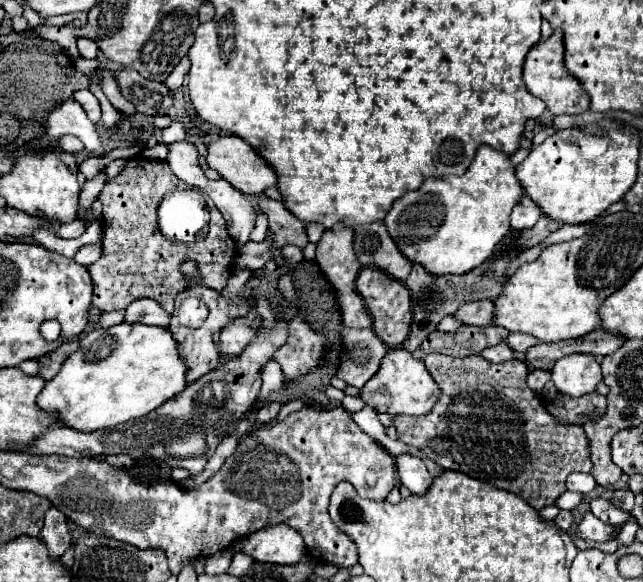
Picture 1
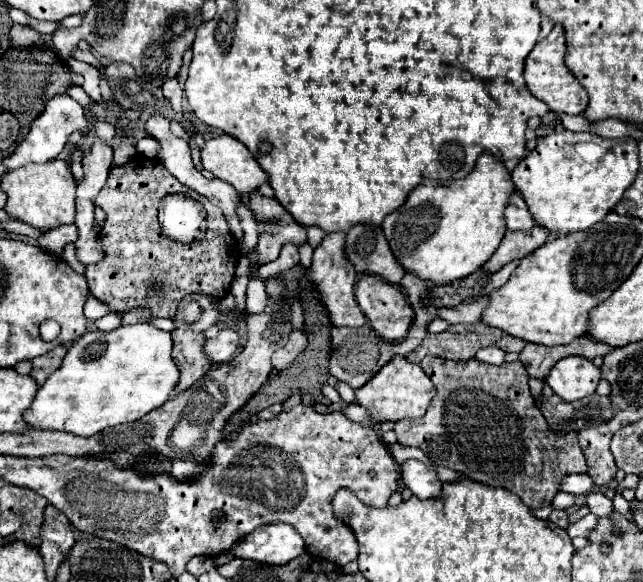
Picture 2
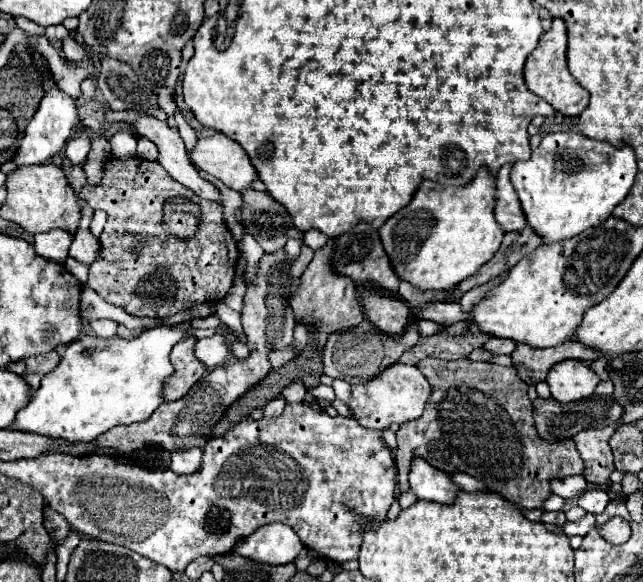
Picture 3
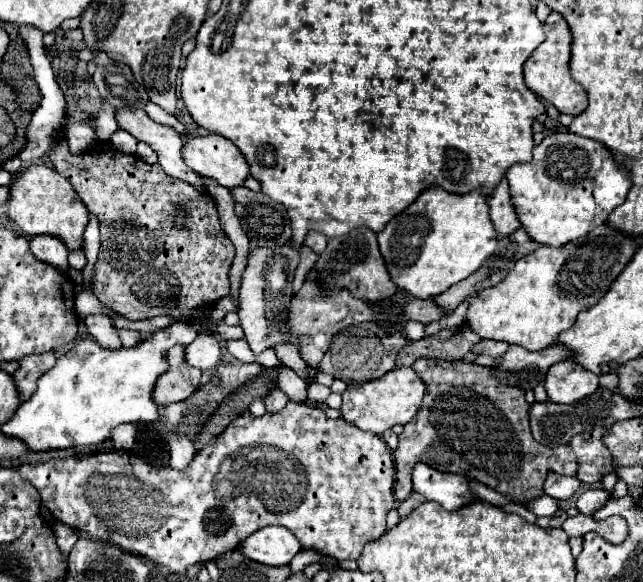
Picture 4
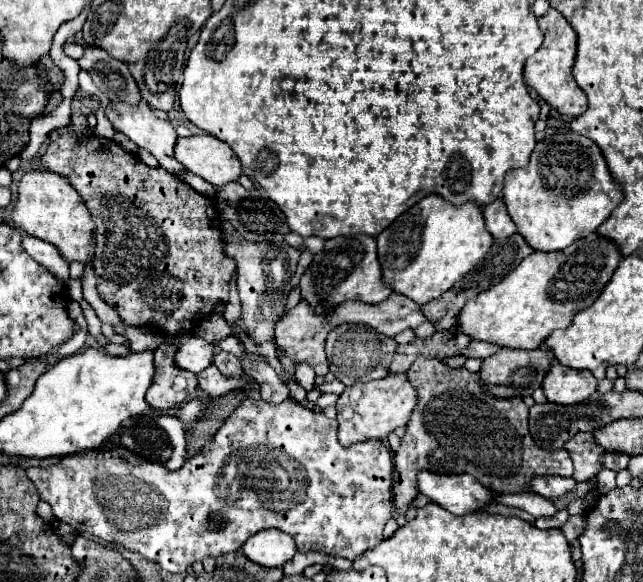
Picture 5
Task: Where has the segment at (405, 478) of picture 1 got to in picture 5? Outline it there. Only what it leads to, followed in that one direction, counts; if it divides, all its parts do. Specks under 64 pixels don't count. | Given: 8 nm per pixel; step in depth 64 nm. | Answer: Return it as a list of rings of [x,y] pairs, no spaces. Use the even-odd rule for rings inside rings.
[[[420,470],[418,492],[452,514],[480,510],[490,500],[490,490],[468,474],[436,474]]]

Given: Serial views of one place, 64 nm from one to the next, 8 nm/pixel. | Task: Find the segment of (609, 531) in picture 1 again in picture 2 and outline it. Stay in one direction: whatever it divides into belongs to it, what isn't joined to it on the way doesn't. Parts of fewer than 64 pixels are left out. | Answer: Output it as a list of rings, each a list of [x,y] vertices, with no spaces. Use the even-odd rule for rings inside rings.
[[[588,514],[588,516],[580,518],[578,522],[570,524],[566,532],[568,532],[568,536],[570,536],[570,538],[576,538],[576,536],[582,536],[582,538],[588,538],[588,536],[592,534],[592,530],[596,528],[596,524],[598,524],[598,518],[596,518],[594,514]]]

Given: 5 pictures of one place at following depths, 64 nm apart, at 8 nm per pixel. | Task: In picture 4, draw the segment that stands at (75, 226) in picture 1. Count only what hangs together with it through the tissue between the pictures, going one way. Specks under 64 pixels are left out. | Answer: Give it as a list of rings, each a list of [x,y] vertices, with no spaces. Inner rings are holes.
[[[48,234],[34,236],[30,240],[30,250],[38,260],[46,260],[48,264],[60,268],[62,272],[68,270],[68,248],[60,238]]]

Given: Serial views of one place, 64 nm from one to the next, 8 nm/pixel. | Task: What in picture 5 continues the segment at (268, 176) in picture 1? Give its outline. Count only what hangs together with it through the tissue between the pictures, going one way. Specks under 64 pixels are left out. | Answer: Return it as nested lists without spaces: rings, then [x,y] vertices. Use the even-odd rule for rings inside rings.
[[[210,134],[180,138],[176,142],[176,158],[188,172],[202,176],[216,188],[238,182],[242,176],[242,162],[234,150]]]

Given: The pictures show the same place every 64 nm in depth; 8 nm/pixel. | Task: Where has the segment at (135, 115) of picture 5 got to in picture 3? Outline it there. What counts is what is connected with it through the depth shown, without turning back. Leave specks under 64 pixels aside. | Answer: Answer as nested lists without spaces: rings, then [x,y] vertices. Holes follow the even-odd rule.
[[[142,116],[138,122],[134,122],[134,128],[136,128],[138,136],[148,138],[158,146],[158,150],[160,150],[158,162],[164,166],[164,170],[174,180],[178,180],[182,186],[190,188],[200,198],[220,204],[222,192],[212,182],[204,180],[198,174],[194,164],[190,162],[188,150],[184,146],[184,140],[180,138],[178,130],[170,128],[166,122],[158,120],[154,116]]]

